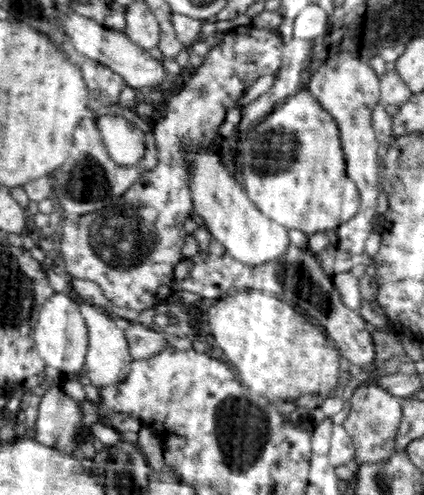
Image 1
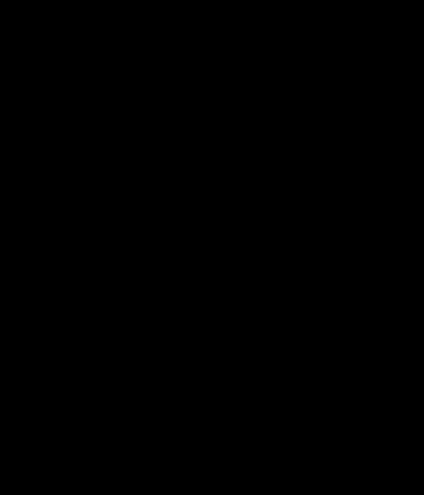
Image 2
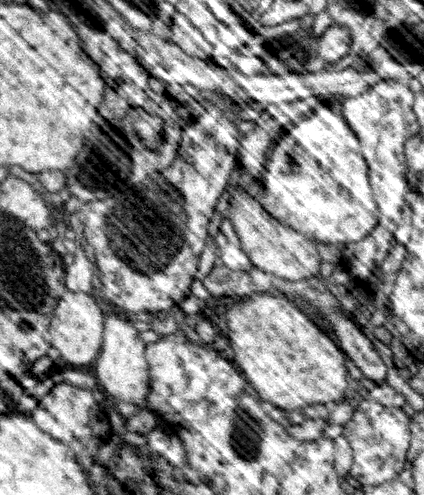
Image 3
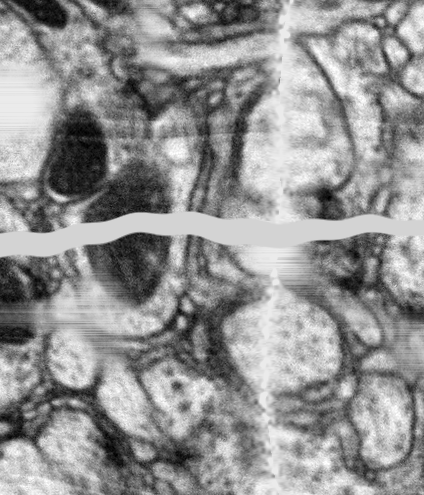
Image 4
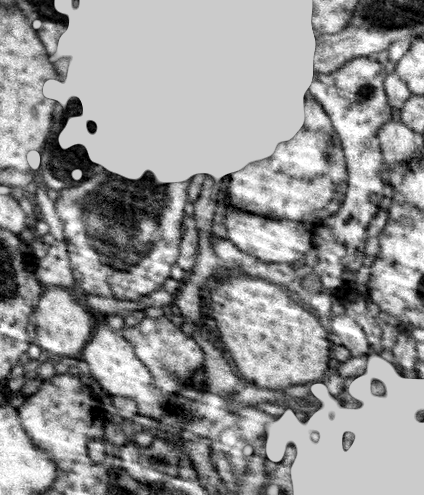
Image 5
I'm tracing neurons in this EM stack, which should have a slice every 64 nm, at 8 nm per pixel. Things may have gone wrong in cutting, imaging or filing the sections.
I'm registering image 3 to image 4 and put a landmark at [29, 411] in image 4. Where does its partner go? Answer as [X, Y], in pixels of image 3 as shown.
[31, 387]

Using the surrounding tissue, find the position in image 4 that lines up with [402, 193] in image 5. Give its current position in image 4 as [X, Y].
[408, 162]

